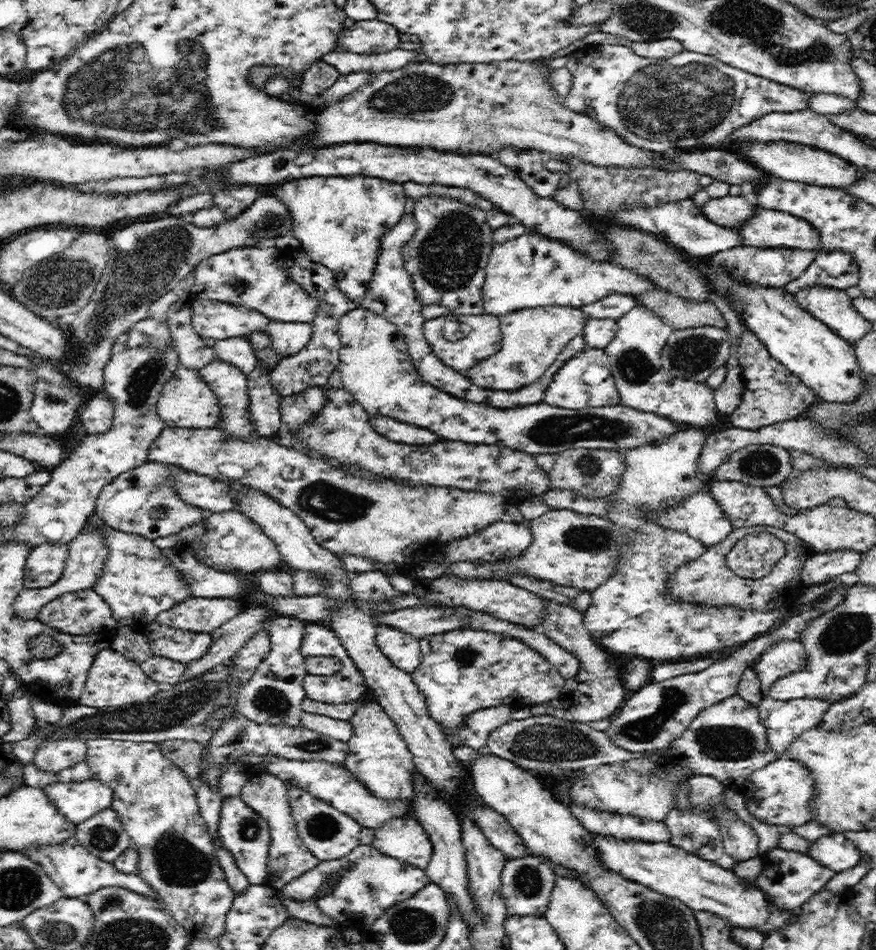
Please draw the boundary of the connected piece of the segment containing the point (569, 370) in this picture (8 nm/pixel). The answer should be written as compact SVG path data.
M585 345L554 373L543 401L550 406L580 410L592 406L614 406L618 404L616 398L615 382L609 371L609 360L605 350Z

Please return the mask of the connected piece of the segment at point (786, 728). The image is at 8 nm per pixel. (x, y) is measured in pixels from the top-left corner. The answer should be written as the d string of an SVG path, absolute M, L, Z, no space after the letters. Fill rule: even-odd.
M762 696L760 718L767 726L769 745L782 755L784 748L798 734L820 723L831 708L833 699L795 698L787 701Z

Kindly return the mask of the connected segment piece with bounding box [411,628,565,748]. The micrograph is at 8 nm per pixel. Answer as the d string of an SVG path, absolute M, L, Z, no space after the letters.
M456 628L419 643L422 658L411 678L424 697L428 716L440 725L452 748L467 746L463 730L469 716L476 711L498 705L512 708L560 699L565 681L542 654L523 642Z

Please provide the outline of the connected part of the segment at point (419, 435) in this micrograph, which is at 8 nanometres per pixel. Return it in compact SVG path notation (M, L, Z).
M372 417L371 423L382 436L400 444L436 444L438 436L416 425L394 421L388 417Z

